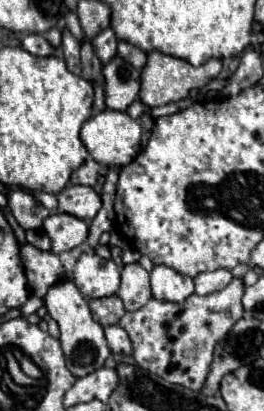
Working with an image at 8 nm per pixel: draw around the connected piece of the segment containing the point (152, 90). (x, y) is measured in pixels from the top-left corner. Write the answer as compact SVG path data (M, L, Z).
M150 51L148 53L148 61L142 69L142 89L140 89L140 101L148 107L158 107L158 105L166 105L172 101L180 101L188 95L190 89L200 89L204 87L208 81L212 81L218 73L222 71L222 61L220 59L210 59L208 63L194 67L190 63L186 63L184 59L178 57L170 57L164 55L160 51Z

